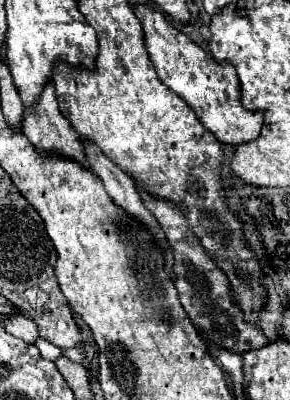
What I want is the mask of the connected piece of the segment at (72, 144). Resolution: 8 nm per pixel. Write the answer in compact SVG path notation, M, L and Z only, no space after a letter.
M53 82L45 84L47 88L43 88L41 96L35 100L35 104L31 106L23 106L23 120L21 120L21 130L23 134L33 142L33 146L37 150L43 150L41 154L61 154L61 156L69 156L77 162L81 162L85 168L89 168L89 164L85 162L85 152L83 146L79 142L77 132L71 128L69 120L61 114L59 106L57 106L57 98L55 98L55 88Z

